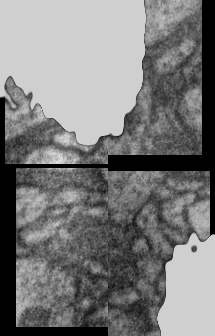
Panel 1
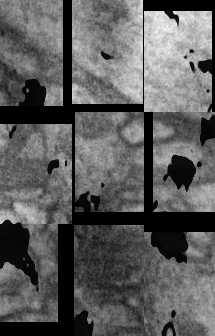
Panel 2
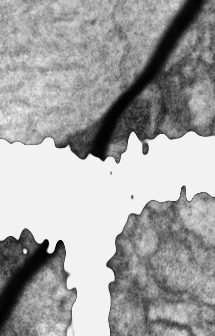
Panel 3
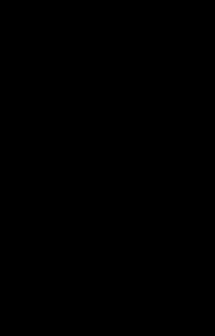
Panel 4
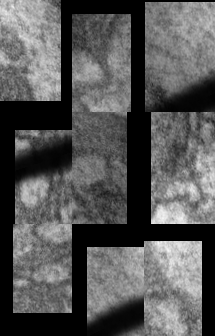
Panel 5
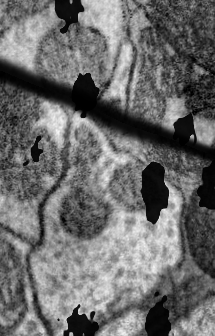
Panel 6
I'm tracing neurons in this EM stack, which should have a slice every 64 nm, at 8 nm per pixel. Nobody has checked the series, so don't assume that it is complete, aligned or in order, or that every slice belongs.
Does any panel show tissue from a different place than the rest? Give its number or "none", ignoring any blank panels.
6

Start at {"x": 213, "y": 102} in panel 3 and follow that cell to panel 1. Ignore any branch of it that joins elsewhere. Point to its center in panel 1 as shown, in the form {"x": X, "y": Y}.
{"x": 197, "y": 113}

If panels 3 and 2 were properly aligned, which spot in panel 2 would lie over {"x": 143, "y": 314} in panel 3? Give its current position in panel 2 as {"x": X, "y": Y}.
{"x": 46, "y": 305}

